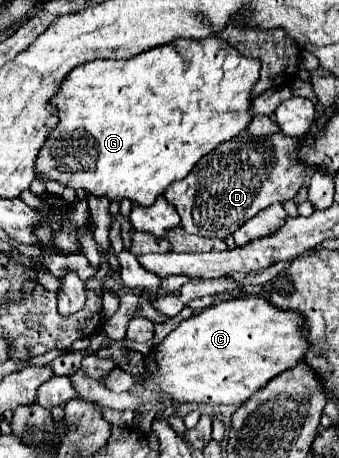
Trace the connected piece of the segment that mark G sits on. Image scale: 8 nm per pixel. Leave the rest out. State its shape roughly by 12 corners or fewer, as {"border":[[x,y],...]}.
{"border":[[221,39],[89,61],[35,173],[147,207],[251,121]]}

